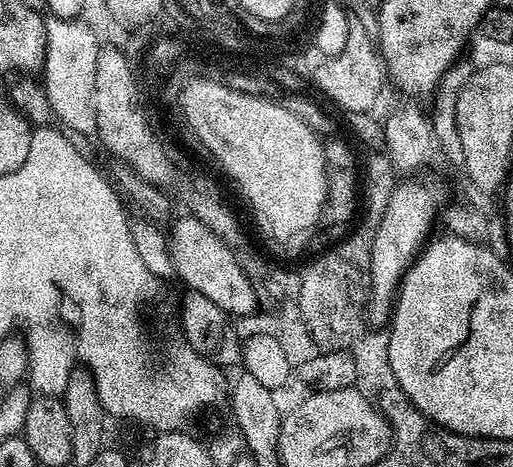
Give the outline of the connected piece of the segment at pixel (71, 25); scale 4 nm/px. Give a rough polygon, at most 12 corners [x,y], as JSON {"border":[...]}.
{"border":[[82,18],[46,20],[44,87],[71,133],[97,126],[100,42]]}

